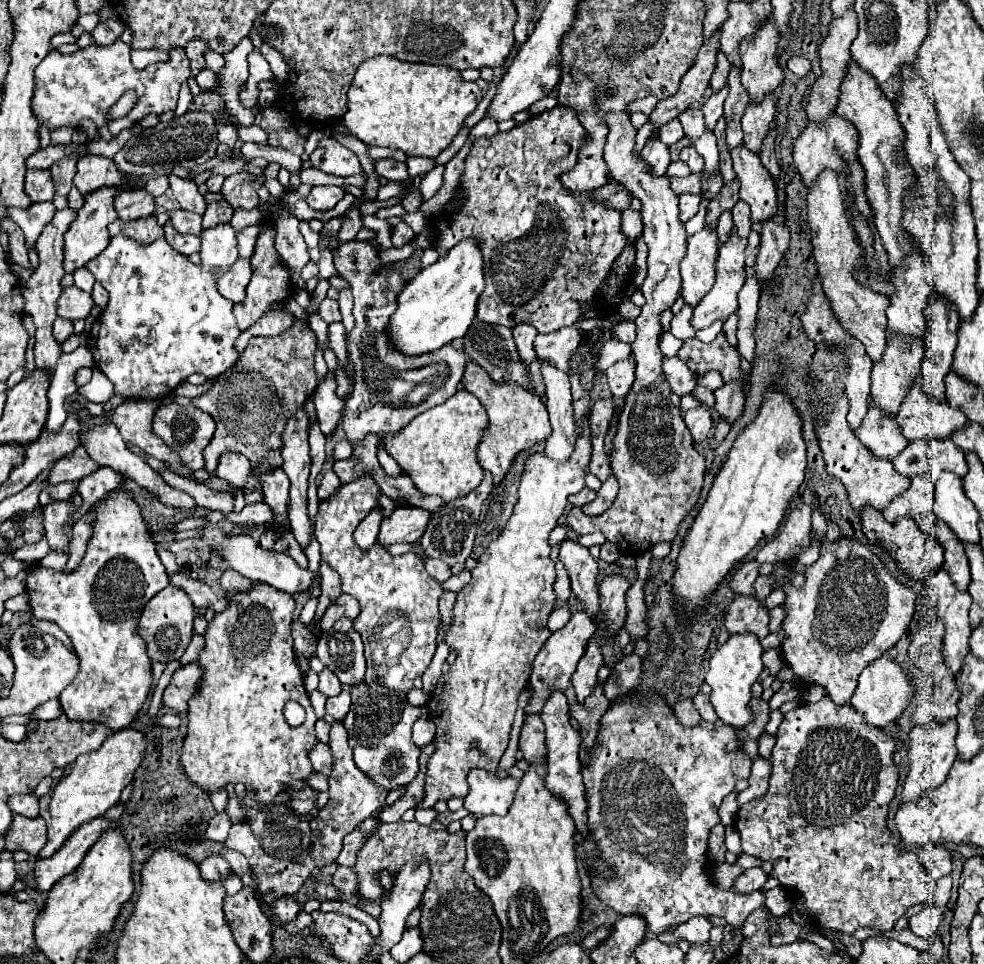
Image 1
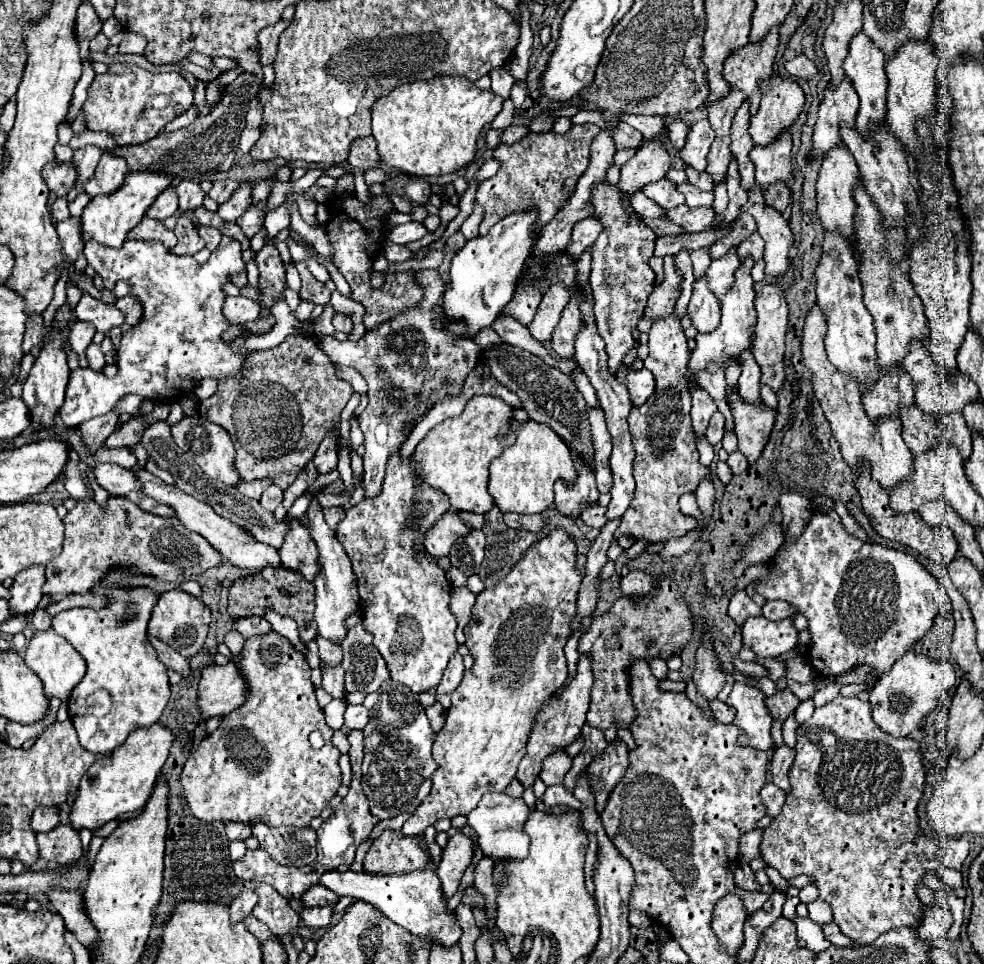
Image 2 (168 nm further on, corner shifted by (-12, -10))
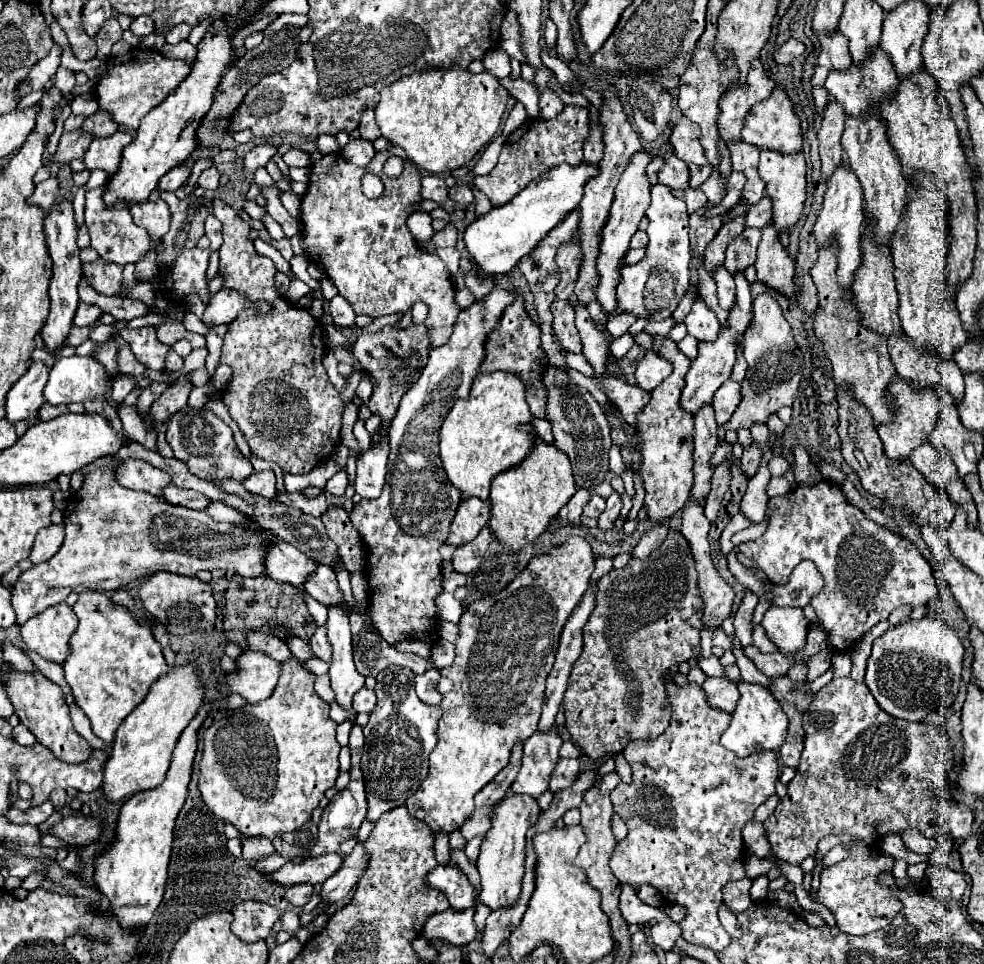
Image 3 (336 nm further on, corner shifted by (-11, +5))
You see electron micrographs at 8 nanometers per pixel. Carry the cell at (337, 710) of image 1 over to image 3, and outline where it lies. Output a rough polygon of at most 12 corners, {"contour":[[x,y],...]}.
{"contour":[[365,689],[355,693],[353,709],[371,713],[375,707],[375,691]]}

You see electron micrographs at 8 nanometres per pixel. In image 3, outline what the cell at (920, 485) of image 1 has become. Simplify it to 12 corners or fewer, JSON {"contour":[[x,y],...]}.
{"contour":[[893,377],[893,419],[877,433],[887,457],[907,459],[931,437],[937,395]]}

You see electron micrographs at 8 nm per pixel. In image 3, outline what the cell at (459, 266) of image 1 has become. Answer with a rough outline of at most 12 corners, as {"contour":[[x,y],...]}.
{"contour":[[559,165],[473,221],[479,277],[503,275],[583,199],[599,167]]}

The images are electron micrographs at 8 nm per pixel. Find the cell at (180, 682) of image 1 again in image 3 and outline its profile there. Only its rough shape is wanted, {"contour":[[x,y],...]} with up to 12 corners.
{"contour":[[245,651],[227,685],[249,703],[275,691],[281,663]]}

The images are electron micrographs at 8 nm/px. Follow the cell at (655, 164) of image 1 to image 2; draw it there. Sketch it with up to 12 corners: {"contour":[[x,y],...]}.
{"contour":[[672,180],[648,184],[644,194],[664,210],[684,202]]}

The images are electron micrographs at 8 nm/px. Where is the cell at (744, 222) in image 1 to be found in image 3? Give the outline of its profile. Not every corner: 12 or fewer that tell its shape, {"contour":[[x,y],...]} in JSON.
{"contour":[[759,229],[737,235],[725,259],[735,275],[755,263]]}

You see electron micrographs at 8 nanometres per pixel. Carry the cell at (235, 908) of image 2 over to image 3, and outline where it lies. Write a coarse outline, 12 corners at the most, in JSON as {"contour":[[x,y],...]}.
{"contour":[[257,901],[233,909],[233,933],[267,941],[281,911]]}

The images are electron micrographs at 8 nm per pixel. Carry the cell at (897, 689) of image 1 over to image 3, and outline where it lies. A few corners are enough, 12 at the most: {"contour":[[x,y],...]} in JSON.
{"contour":[[943,619],[873,641],[879,707],[923,721],[957,697],[965,647]]}

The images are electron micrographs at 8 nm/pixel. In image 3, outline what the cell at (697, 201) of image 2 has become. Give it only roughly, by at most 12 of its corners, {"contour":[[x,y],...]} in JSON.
{"contour":[[675,155],[657,171],[669,189],[689,187],[689,169]]}

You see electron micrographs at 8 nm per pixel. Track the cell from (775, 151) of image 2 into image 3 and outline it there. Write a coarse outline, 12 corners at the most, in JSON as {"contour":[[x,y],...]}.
{"contour":[[761,151],[759,177],[781,237],[805,207],[803,153]]}

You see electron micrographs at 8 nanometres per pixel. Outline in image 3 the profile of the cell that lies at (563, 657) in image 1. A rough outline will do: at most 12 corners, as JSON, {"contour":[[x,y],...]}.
{"contour":[[557,727],[525,741],[511,793],[539,797],[559,759]]}

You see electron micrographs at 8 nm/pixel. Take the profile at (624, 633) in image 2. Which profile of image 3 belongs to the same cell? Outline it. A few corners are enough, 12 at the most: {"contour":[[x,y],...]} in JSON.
{"contour":[[675,529],[595,589],[563,709],[591,759],[671,721],[701,655]]}

